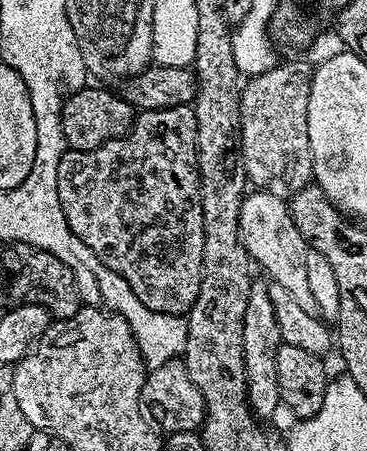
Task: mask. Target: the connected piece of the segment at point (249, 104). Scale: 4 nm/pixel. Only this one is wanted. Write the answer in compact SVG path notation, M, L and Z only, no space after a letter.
M306 61L277 62L271 69L253 76L240 92L240 130L238 149L247 178L257 190L272 191L279 195L307 186L313 178L309 153L309 85L312 83L313 64Z

